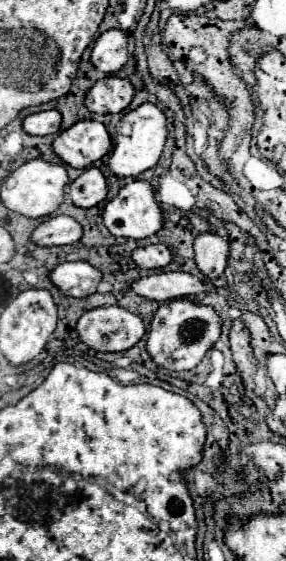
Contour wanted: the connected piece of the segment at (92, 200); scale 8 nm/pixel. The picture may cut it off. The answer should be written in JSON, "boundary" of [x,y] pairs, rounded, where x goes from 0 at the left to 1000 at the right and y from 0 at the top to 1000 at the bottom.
{"boundary":[[[311,296],[290,303],[290,310],[234,332],[234,349],[248,360],[276,371],[318,371],[339,367],[374,353],[374,321],[360,307],[332,296]]]}

